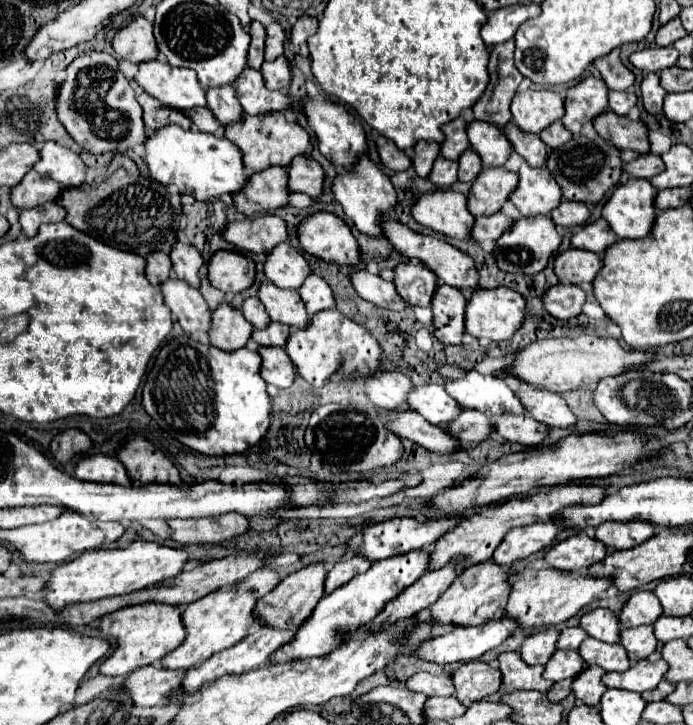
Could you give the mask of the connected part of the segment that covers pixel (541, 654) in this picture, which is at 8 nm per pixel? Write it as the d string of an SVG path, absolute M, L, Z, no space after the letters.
M554 627L540 629L524 639L518 653L522 655L522 661L528 665L536 665L536 663L544 665L550 659L550 655L556 651L556 639L558 639L558 631Z

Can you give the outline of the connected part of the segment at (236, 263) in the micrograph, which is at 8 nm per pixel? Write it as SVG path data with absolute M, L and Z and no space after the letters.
M216 251L208 261L208 279L220 291L240 293L254 283L254 261L236 251Z

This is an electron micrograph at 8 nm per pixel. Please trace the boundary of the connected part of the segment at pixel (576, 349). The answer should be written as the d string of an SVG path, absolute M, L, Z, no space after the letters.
M580 335L576 339L544 339L528 345L520 353L516 353L516 361L508 367L518 379L546 387L554 393L562 393L566 389L574 389L580 385L596 385L602 377L618 375L630 365L642 365L646 359L650 361L654 355L644 351L626 351L612 337L592 337Z

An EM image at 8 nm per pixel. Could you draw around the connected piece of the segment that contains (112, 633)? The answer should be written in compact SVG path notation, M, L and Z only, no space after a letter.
M144 603L134 607L124 607L102 617L102 635L114 641L110 657L100 665L104 675L128 675L138 667L158 663L164 655L174 651L182 639L186 639L186 627L180 617L180 609L166 603Z

